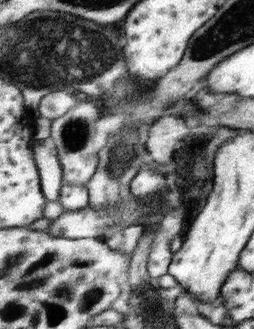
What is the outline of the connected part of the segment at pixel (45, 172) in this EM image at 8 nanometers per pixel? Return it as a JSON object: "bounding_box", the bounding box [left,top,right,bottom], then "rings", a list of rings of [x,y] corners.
{"bounding_box":[34,139,63,201],"rings":[[[50,139],[36,141],[34,145],[36,163],[41,175],[41,185],[48,201],[60,200],[63,189],[63,165],[56,147]]]}

